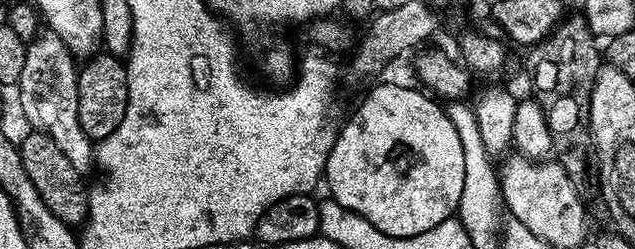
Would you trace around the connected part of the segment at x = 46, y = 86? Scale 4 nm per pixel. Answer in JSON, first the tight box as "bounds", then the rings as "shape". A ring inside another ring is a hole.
{"bounds":[16,33,96,173],"shape":[[[42,33],[26,45],[24,73],[20,73],[16,91],[18,103],[22,106],[22,115],[31,123],[29,126],[52,137],[56,146],[67,155],[68,161],[72,161],[78,171],[86,173],[95,162],[96,147],[84,133],[84,129],[80,129],[78,73],[75,56],[70,54],[64,41],[60,41],[56,34]]]}

